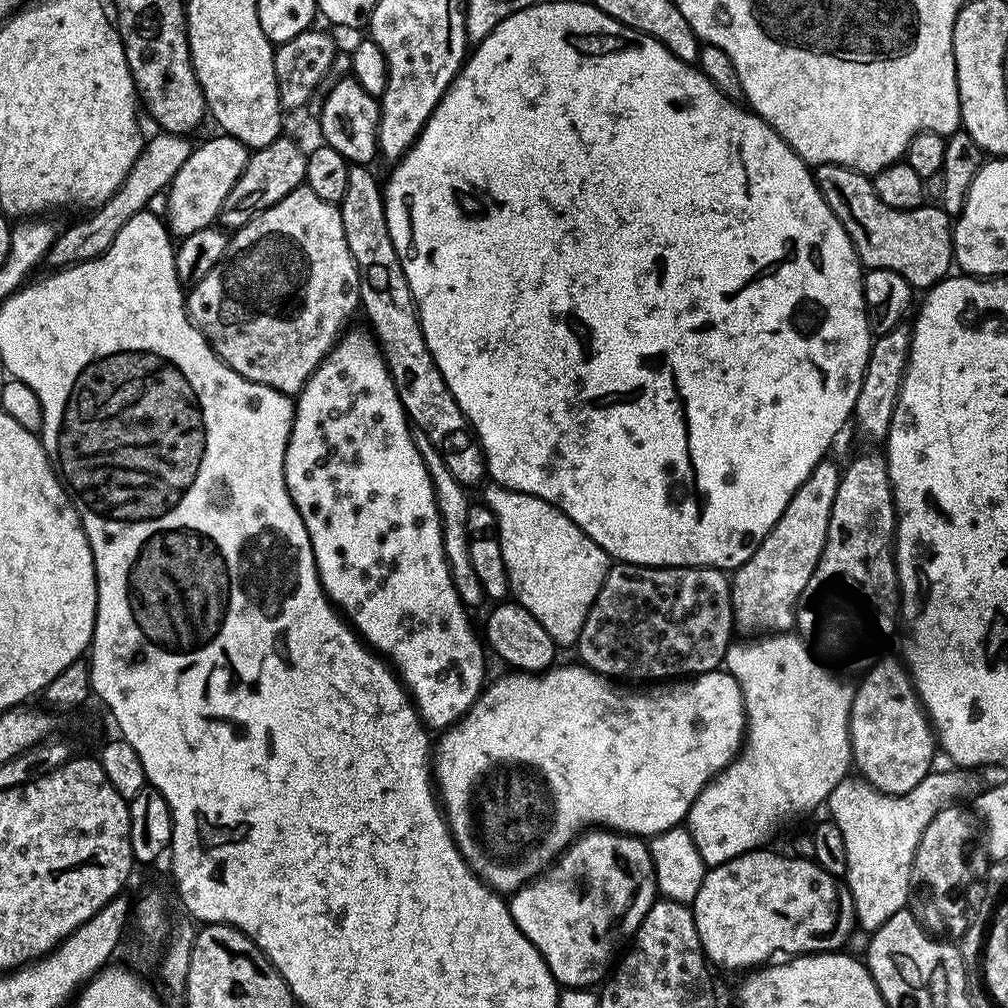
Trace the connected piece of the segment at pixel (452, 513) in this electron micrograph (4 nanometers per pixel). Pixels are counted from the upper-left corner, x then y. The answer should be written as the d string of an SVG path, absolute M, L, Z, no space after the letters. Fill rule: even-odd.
M416 432L415 438L416 445L426 462L426 470L430 474L434 486L444 549L450 566L450 574L454 578L454 586L458 590L465 608L475 610L475 608L480 608L483 604L486 604L486 597L482 590L482 582L478 582L478 574L474 574L474 565L470 562L470 546L468 545L468 531L466 530L466 518L468 517L468 505L470 503L469 493L464 485L458 483L454 478L454 474L450 474L446 462L442 462L442 454L438 454L438 450L432 445L430 438L421 432Z

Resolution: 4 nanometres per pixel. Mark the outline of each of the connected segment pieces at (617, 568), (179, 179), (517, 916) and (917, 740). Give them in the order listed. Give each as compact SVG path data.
M616 562L609 567L606 578L602 582L602 590L598 590L598 598L590 606L586 614L586 622L580 631L574 645L579 663L585 668L600 673L601 676L617 678L616 676L637 676L644 682L664 682L669 678L695 678L702 672L715 672L723 665L724 655L728 653L728 645L733 643L734 621L732 619L732 585L729 577L719 568L651 568L645 564L626 564Z
M217 135L213 140L200 145L197 143L193 147L192 153L182 164L182 170L174 174L171 185L167 189L166 223L173 237L183 238L194 234L195 231L215 225L222 210L222 202L226 202L226 194L234 190L234 182L238 182L246 166L250 149L234 136Z
M588 830L577 836L576 839L556 857L554 863L544 869L541 875L537 876L534 880L528 881L524 887L517 888L515 892L511 893L510 899L508 900L508 908L512 912L514 922L522 930L522 934L542 954L542 958L546 962L546 966L549 970L552 971L552 977L556 980L557 985L567 986L568 988L588 988L589 986L599 985L601 981L609 975L610 965L613 963L612 955L614 955L616 951L618 951L617 953L621 951L620 943L622 943L624 939L627 941L629 938L635 937L638 926L644 923L644 915L650 910L650 906L657 899L657 896L656 875L652 869L652 859L648 853L648 845L643 839L629 836L622 832L613 832L611 830Z
M899 655L884 656L864 676L861 684L855 685L856 693L850 710L848 733L852 743L852 762L855 771L869 784L873 784L879 792L906 794L906 790L914 790L926 774L933 771L932 759L938 756L938 741L936 733L929 721L920 697L916 695L916 685L905 661Z

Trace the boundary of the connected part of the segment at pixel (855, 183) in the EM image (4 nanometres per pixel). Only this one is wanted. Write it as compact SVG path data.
M837 164L815 165L814 175L816 185L826 198L830 210L842 222L846 234L856 251L856 257L860 259L865 269L877 268L878 270L894 270L894 274L902 274L906 282L916 290L927 290L940 283L953 271L954 257L952 255L952 230L954 227L953 217L945 214L939 206L921 206L914 210L894 210L894 206L886 206L882 198L874 190L871 179L863 172L856 172L853 168L838 166Z

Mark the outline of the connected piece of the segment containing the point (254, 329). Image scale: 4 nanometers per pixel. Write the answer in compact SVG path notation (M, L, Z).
M306 186L290 190L282 202L274 202L274 206L231 233L223 258L204 278L191 285L186 307L192 323L204 333L230 370L250 382L270 386L283 396L299 396L314 370L349 327L348 319L360 308L358 270L350 246L346 246L339 207L318 198Z

